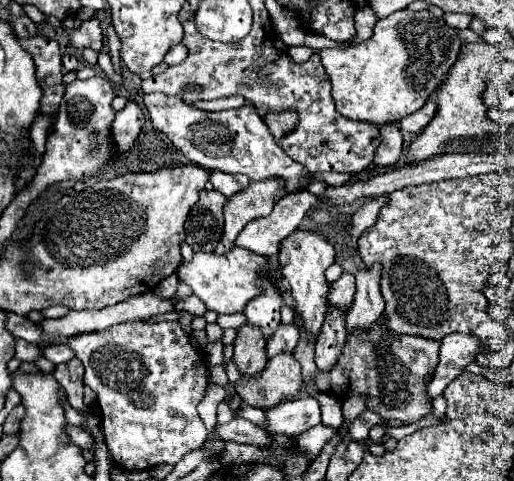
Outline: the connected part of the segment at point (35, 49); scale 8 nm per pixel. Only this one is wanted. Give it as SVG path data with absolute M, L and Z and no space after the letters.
M33 36L33 38L21 38L19 44L25 52L31 54L35 60L35 76L43 90L39 112L43 116L57 116L59 102L65 92L63 84L63 64L61 64L61 48L55 40L47 36Z

